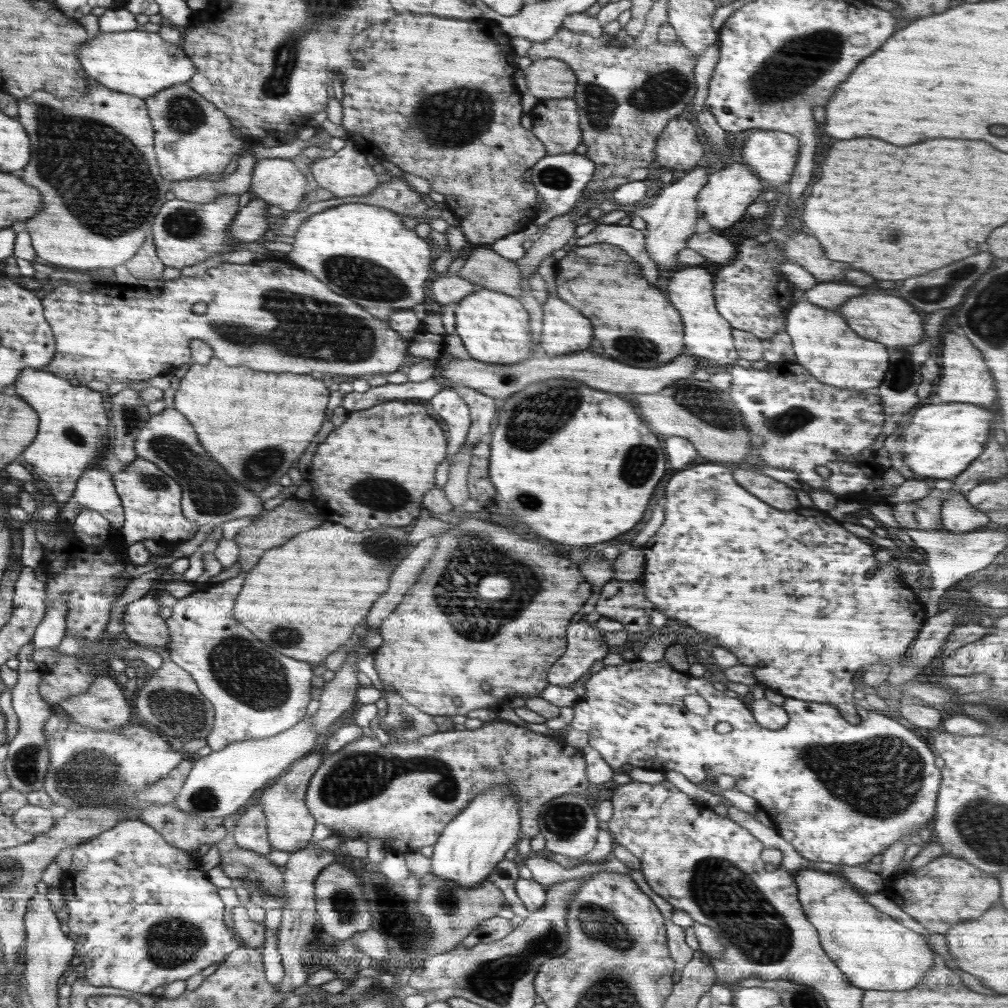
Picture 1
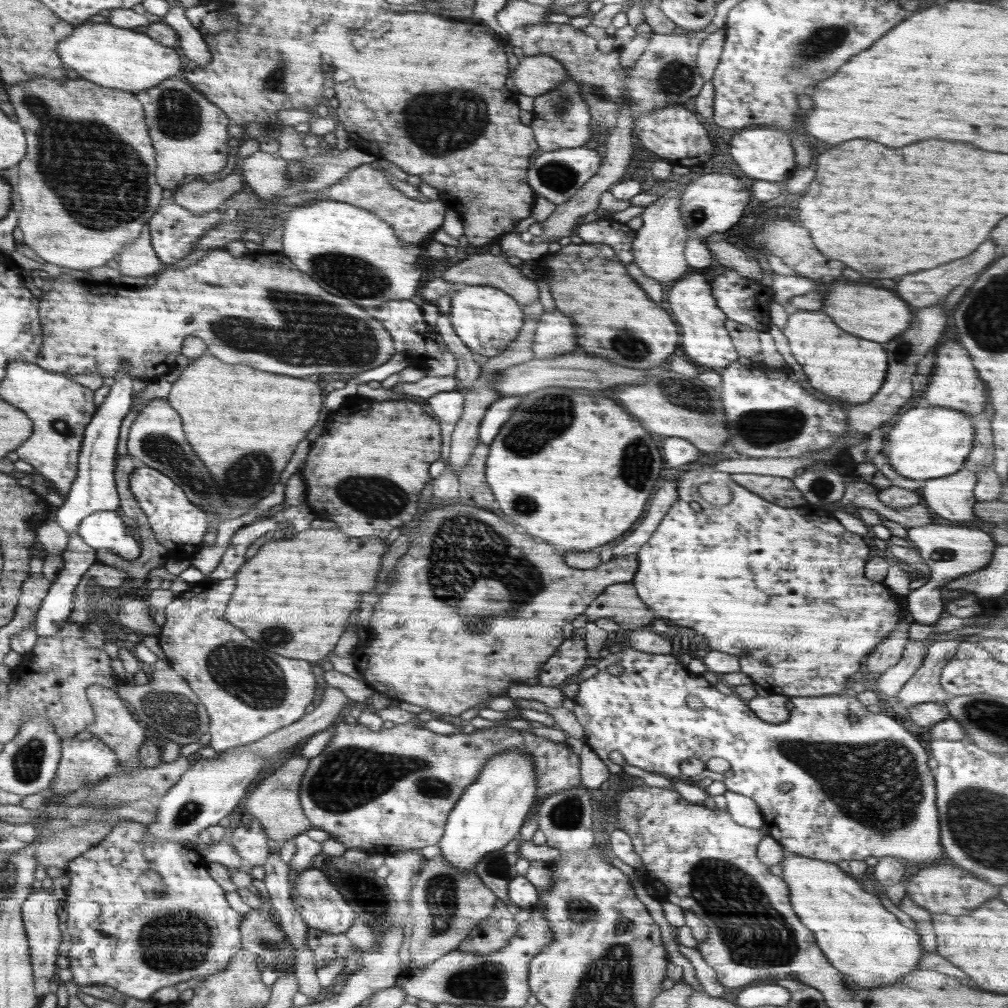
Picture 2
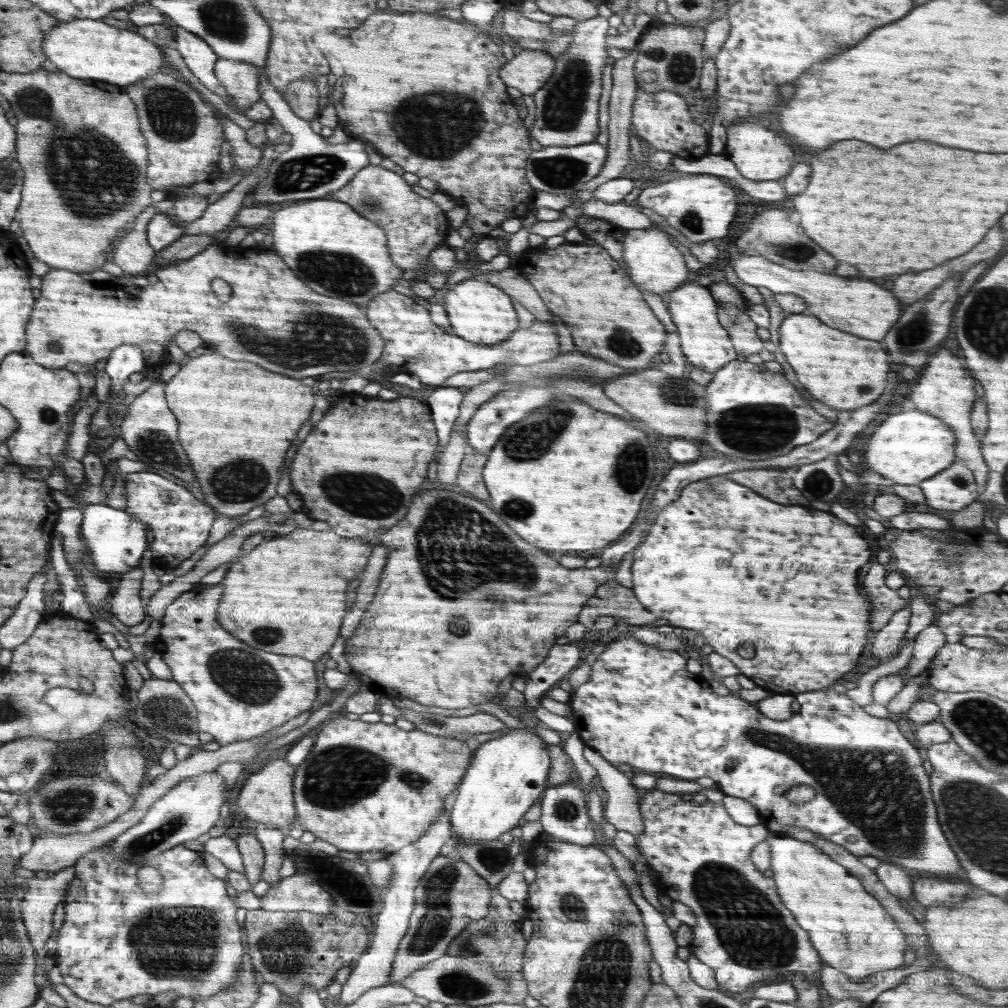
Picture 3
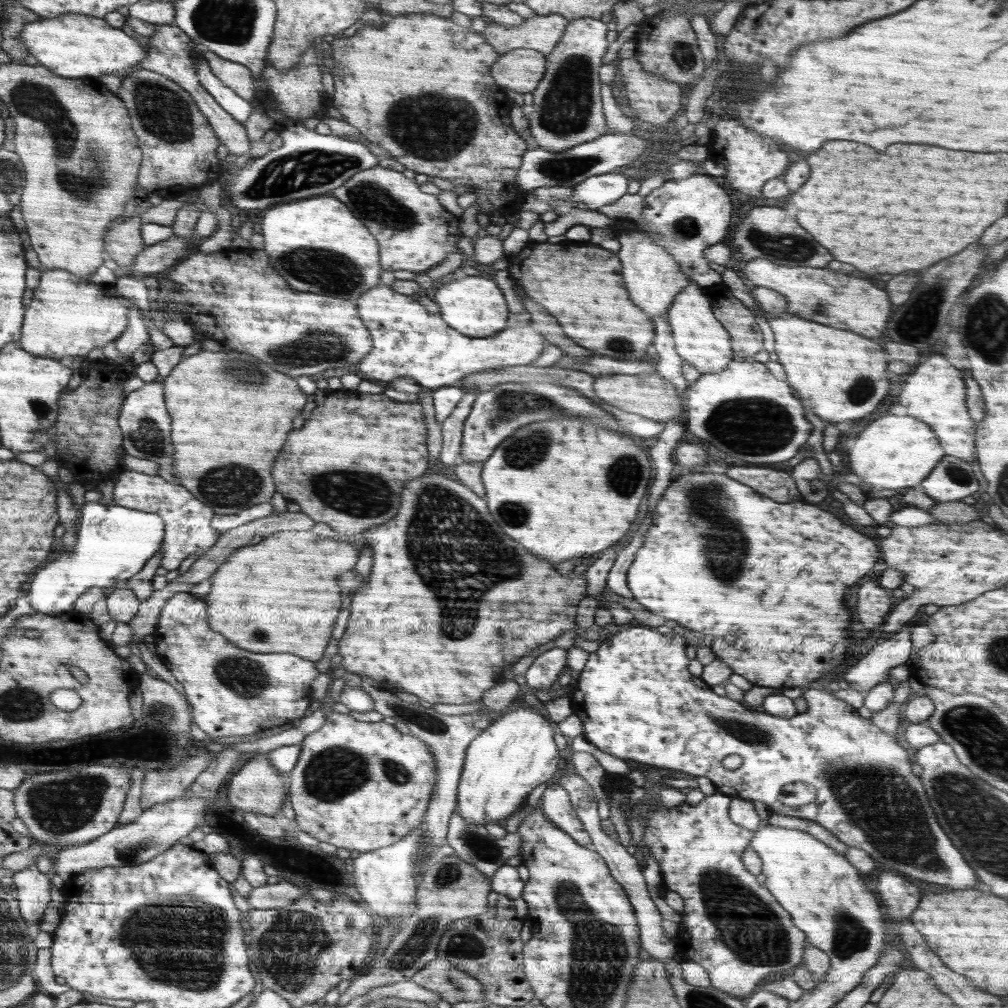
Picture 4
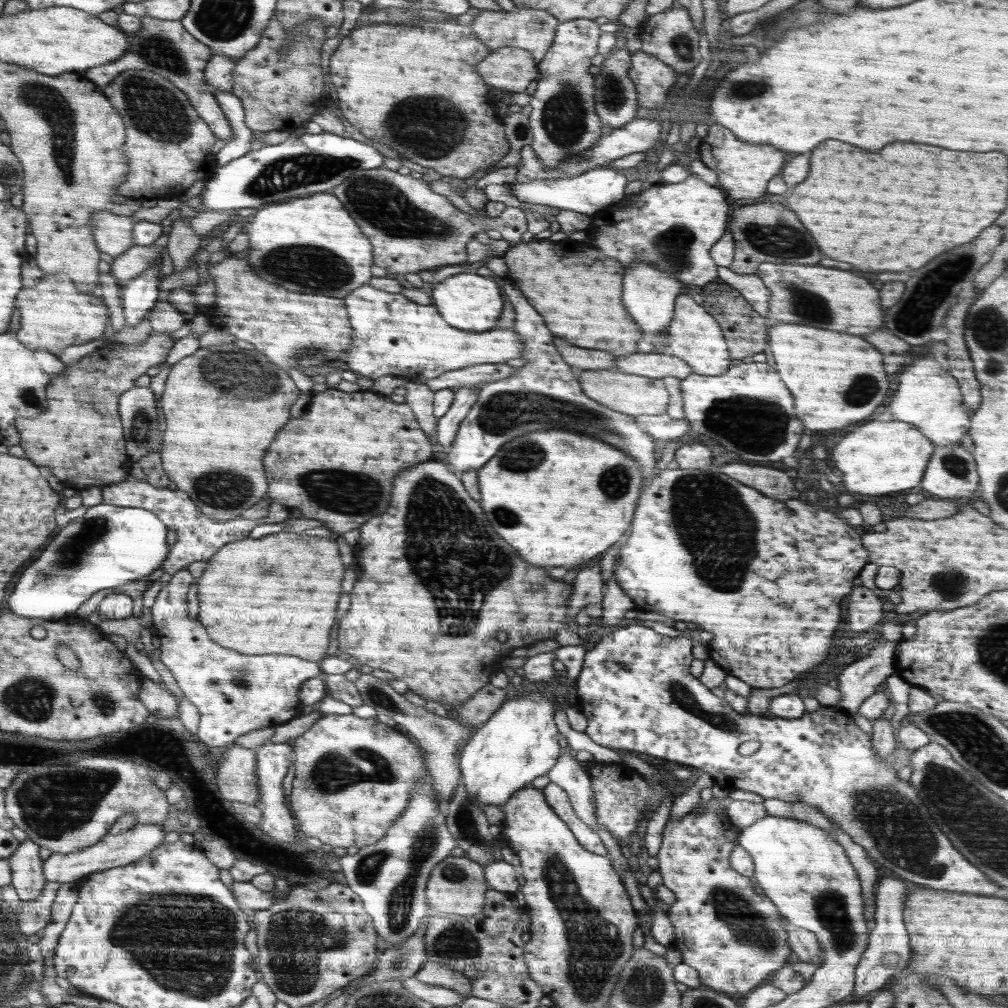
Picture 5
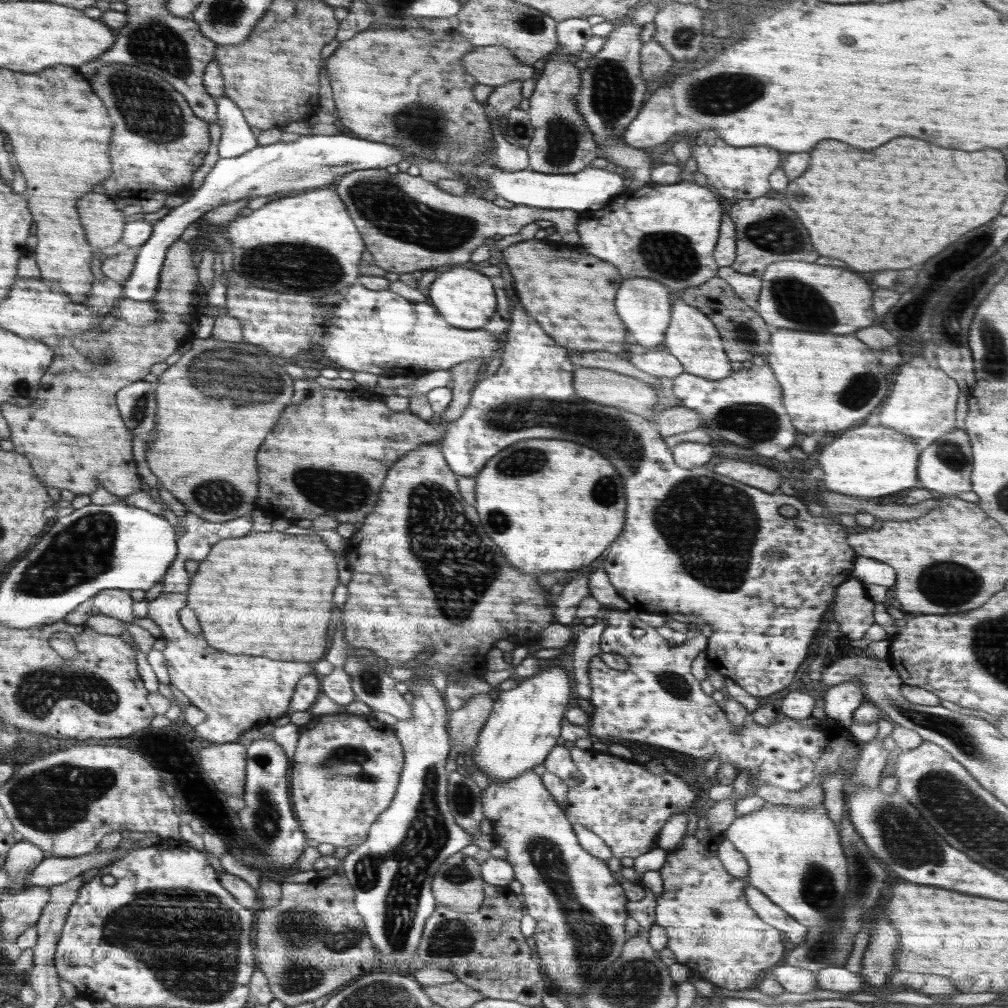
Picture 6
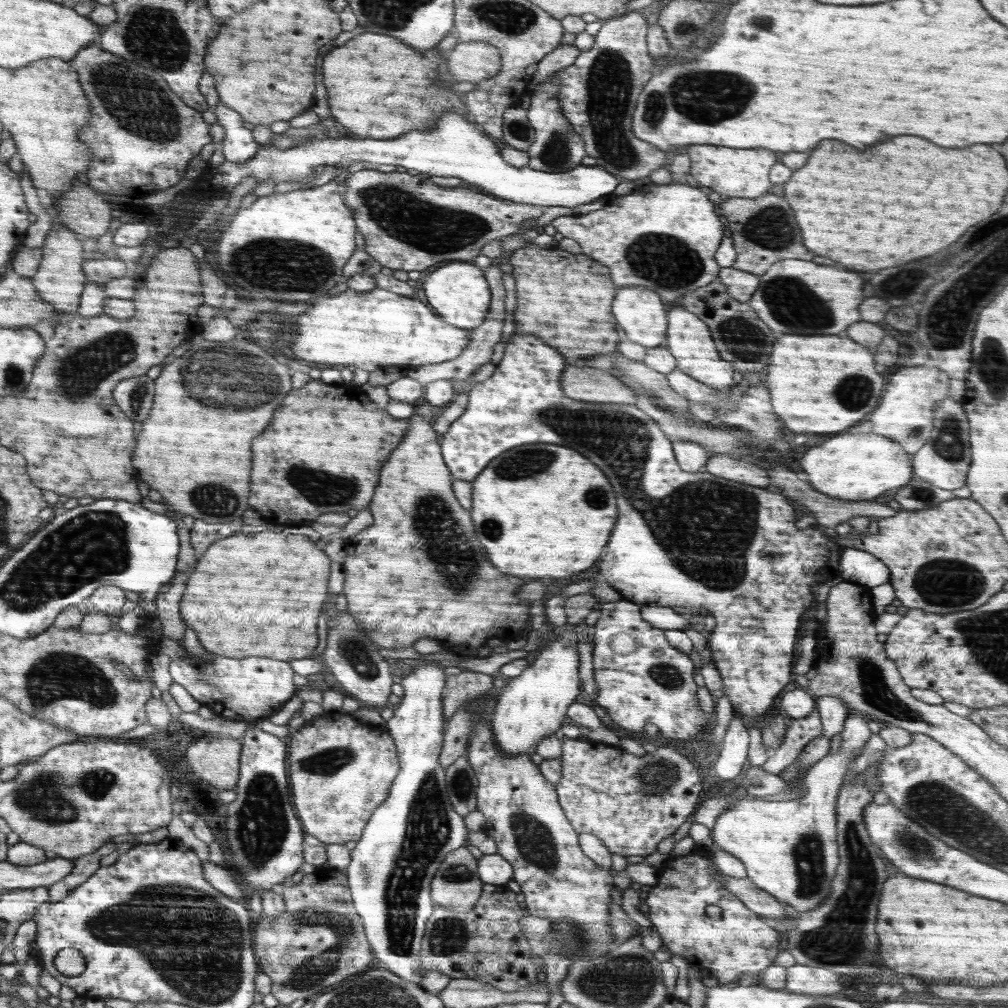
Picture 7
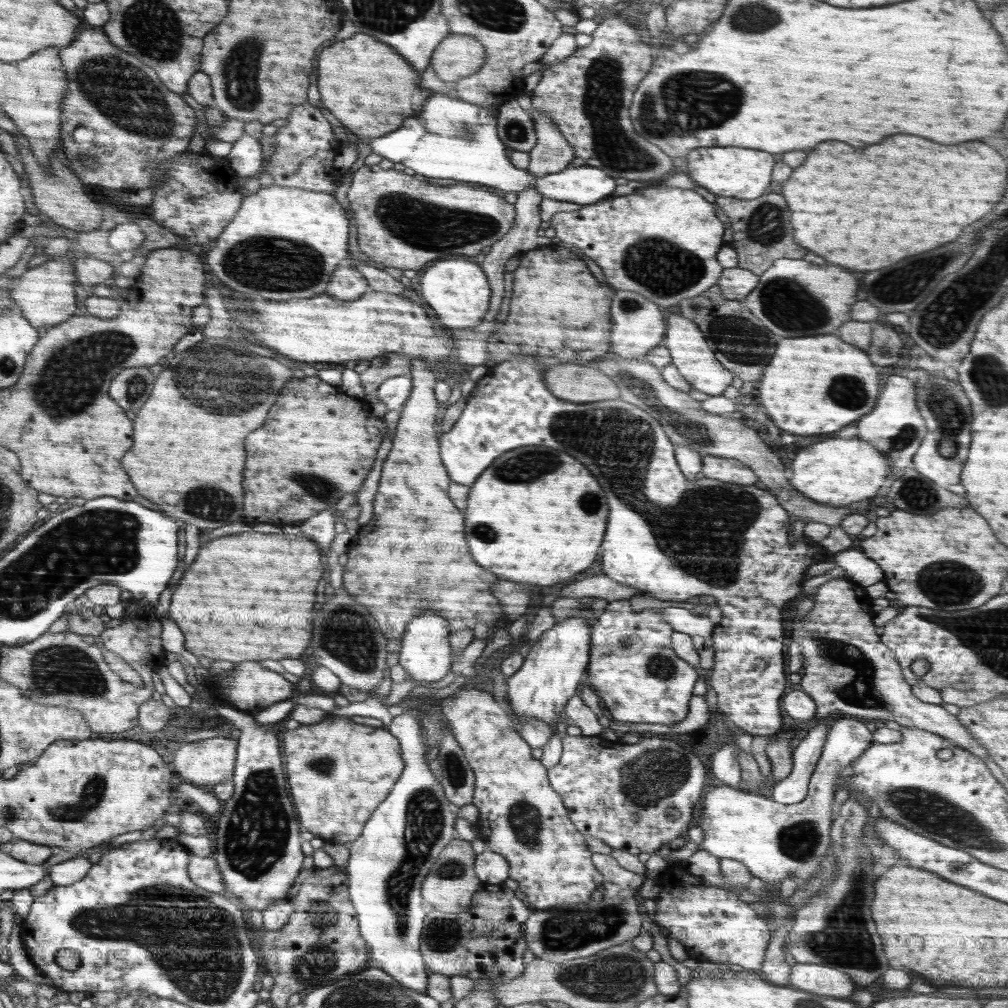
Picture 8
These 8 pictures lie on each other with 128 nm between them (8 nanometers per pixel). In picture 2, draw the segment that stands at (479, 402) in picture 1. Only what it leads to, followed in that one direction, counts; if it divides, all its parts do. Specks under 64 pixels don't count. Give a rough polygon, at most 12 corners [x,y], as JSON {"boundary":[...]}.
{"boundary":[[440,312],[436,330],[457,358],[457,390],[475,385],[481,366],[456,335],[448,315]]}

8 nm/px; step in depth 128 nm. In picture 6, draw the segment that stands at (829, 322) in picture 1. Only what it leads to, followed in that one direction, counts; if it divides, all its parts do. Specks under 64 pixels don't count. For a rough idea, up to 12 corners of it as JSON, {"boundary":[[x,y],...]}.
{"boundary":[[775,329],[768,365],[804,434],[890,391],[856,336]]}

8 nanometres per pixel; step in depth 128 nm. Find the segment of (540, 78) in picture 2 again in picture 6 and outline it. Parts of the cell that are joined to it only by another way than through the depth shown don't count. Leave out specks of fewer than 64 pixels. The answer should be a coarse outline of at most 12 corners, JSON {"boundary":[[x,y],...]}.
{"boundary":[[476,46],[462,57],[476,82],[502,86],[532,79],[503,46]]}

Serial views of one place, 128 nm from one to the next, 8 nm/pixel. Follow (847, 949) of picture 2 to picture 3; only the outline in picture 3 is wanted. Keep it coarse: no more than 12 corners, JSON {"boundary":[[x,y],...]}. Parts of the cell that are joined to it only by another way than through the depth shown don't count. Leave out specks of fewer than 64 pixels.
{"boundary":[[772,832],[777,893],[857,983],[903,965],[905,934],[858,878]]}

